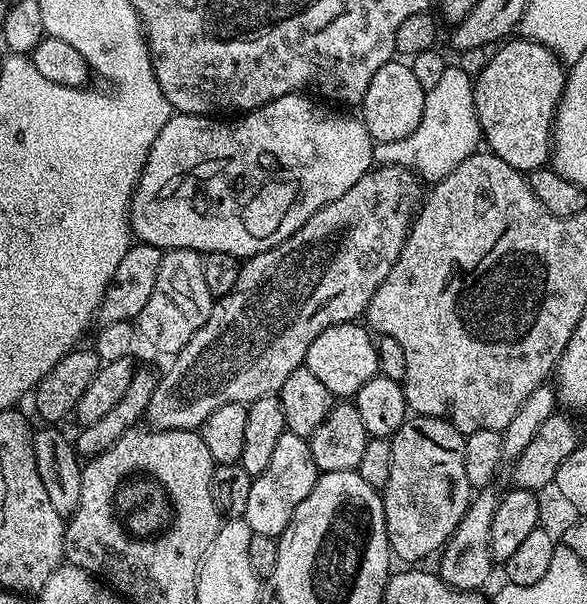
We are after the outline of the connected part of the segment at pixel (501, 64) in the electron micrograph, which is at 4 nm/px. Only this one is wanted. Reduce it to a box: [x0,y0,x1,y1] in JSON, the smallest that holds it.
[471,38,566,174]

